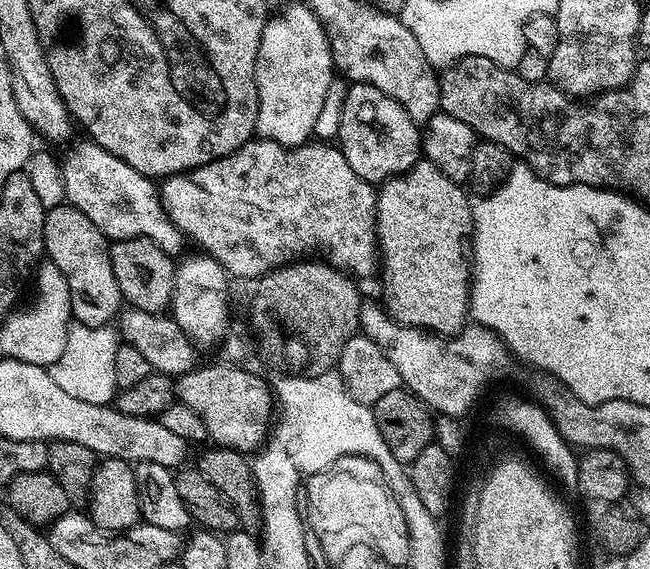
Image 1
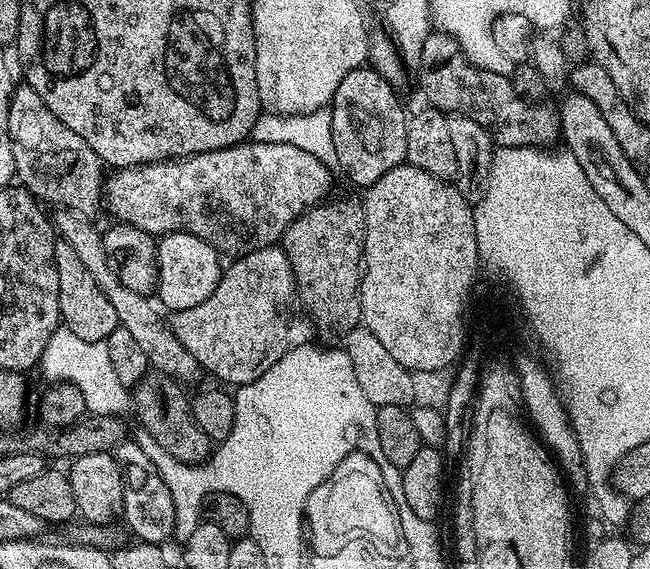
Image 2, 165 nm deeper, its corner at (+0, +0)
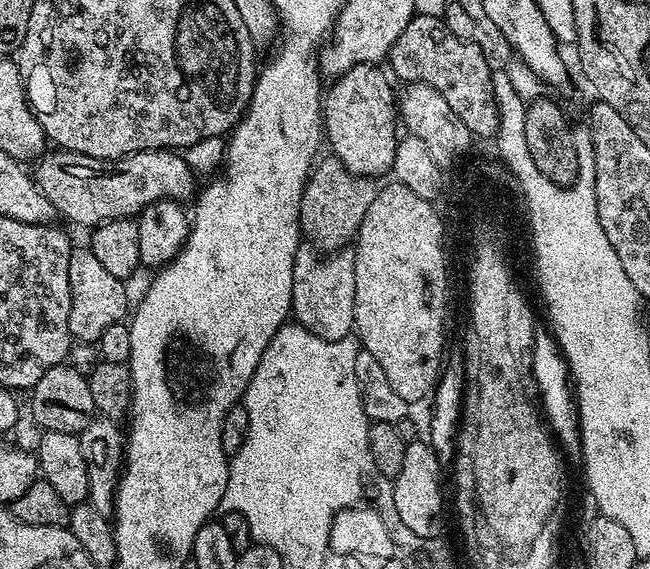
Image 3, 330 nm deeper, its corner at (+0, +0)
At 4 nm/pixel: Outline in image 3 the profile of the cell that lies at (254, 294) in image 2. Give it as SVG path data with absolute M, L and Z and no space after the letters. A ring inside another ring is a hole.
M301 243L294 258L294 282L292 283L292 310L291 315L295 323L301 324L314 335L324 340L343 340L353 331L356 319L354 318L354 262L355 251L351 247L340 249L339 252L324 254L317 252L311 244Z

